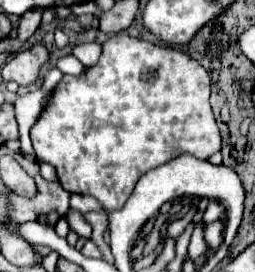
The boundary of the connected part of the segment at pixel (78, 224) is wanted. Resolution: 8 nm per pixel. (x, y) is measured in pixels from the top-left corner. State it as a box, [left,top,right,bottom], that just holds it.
[67,210,92,238]

